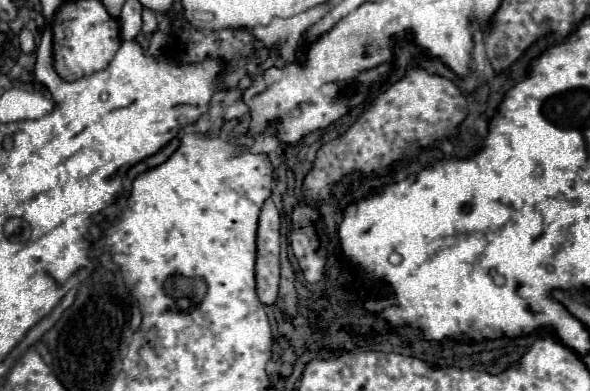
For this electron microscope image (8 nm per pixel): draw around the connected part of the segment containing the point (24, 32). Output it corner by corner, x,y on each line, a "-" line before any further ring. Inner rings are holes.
22,29
20,32
20,48
22,53
34,53
36,51
34,35
28,29

